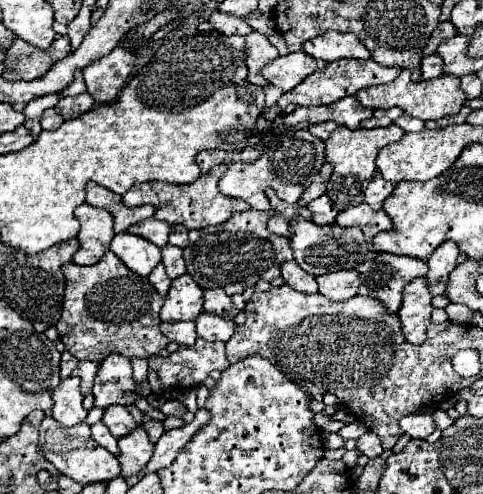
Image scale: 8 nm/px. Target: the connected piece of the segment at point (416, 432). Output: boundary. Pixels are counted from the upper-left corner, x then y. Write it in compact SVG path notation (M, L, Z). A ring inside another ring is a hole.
M414 413L414 415L402 417L400 427L406 435L414 439L426 439L436 429L436 423L432 419L432 413Z

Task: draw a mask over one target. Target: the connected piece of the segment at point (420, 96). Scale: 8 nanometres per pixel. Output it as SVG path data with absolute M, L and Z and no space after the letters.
M402 69L402 73L392 81L392 83L386 83L386 85L374 85L374 87L366 87L366 89L360 89L356 93L356 99L364 105L364 107L370 107L370 109L390 109L390 107L400 107L406 115L412 115L412 117L418 117L422 121L428 121L428 119L442 119L446 115L456 115L460 111L460 107L464 105L466 101L466 95L464 91L460 89L460 77L456 75L440 75L438 79L430 79L430 81L418 81L414 83L410 79L410 71Z

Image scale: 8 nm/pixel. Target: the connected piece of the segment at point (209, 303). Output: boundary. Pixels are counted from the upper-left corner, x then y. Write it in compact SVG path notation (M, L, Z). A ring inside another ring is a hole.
M206 289L204 291L204 311L212 315L220 315L228 321L232 321L240 311L234 307L230 295L222 289Z

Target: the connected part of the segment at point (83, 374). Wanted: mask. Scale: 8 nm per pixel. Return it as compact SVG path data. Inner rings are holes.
M80 361L80 365L76 367L74 375L78 375L82 379L82 385L80 385L82 395L88 395L92 391L92 381L96 377L98 367L100 367L100 363L96 363L96 361Z

